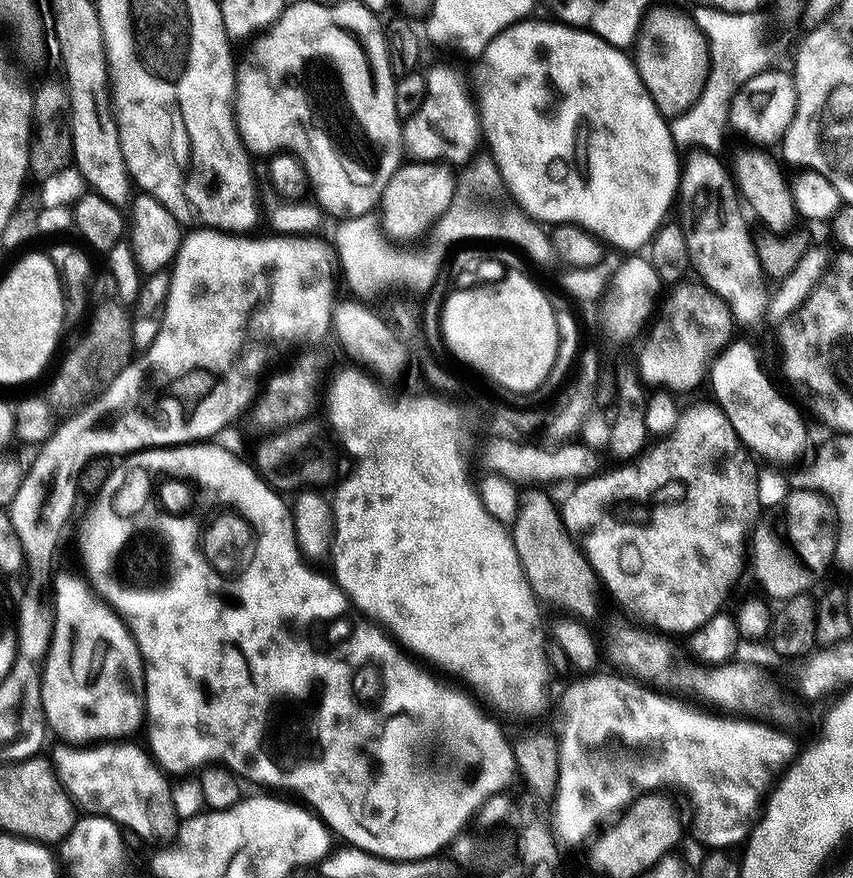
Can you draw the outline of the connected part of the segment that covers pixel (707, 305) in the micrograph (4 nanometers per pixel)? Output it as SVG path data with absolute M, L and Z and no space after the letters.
M680 282L671 289L672 292L659 305L660 317L651 321L652 329L648 332L648 337L644 340L644 345L640 348L640 368L638 375L645 385L656 390L667 390L672 394L678 392L688 392L691 388L696 388L700 383L705 383L710 372L710 365L733 339L732 326L734 319L732 311L728 308L728 303L718 293L711 292L705 284L699 282Z

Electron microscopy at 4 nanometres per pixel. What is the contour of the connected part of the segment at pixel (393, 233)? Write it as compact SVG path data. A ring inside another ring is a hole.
M444 162L401 163L390 182L386 182L386 190L380 195L378 205L379 213L382 212L382 227L389 237L398 242L406 242L414 236L422 236L436 223L436 219L454 198L457 173L451 170Z

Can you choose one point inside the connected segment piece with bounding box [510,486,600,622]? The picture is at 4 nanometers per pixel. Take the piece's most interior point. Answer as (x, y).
(556, 570)

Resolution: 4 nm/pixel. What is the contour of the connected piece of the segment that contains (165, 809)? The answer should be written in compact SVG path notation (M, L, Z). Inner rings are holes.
M132 742L60 746L64 748L51 753L50 759L60 785L83 811L101 812L101 817L113 820L121 829L137 832L144 840L171 841L178 832L178 808L171 800L169 777L145 749L144 753L138 745L128 743Z

